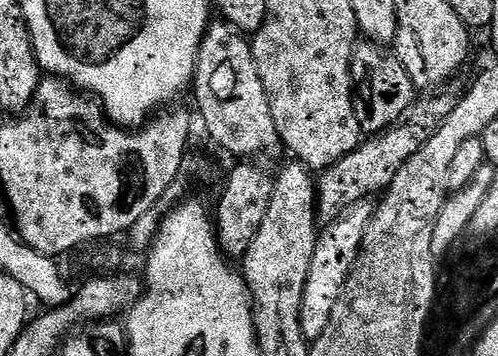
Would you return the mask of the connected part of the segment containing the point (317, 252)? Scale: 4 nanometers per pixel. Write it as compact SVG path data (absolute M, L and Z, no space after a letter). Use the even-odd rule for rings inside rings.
M350 215L329 222L325 228L314 245L314 254L306 269L306 286L302 289L302 333L307 339L319 337L330 321L330 312L346 279L348 262L358 245L354 221Z

